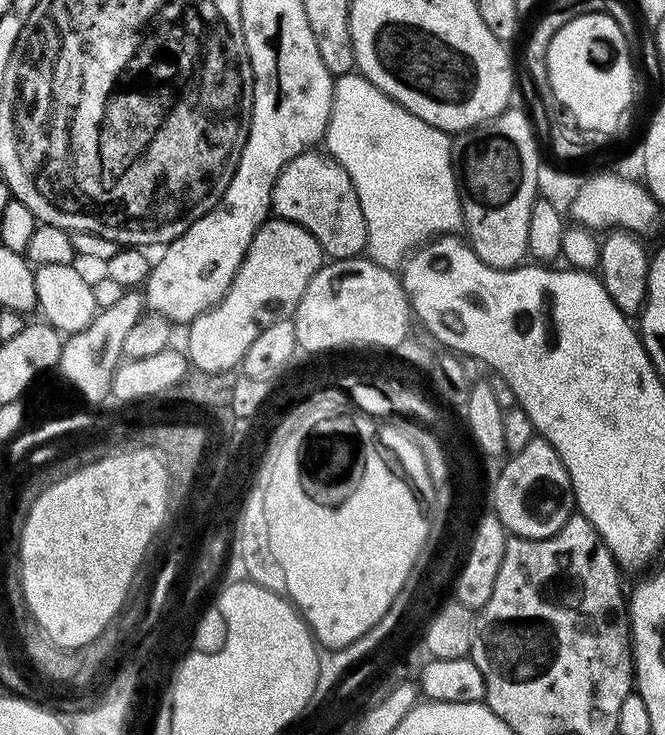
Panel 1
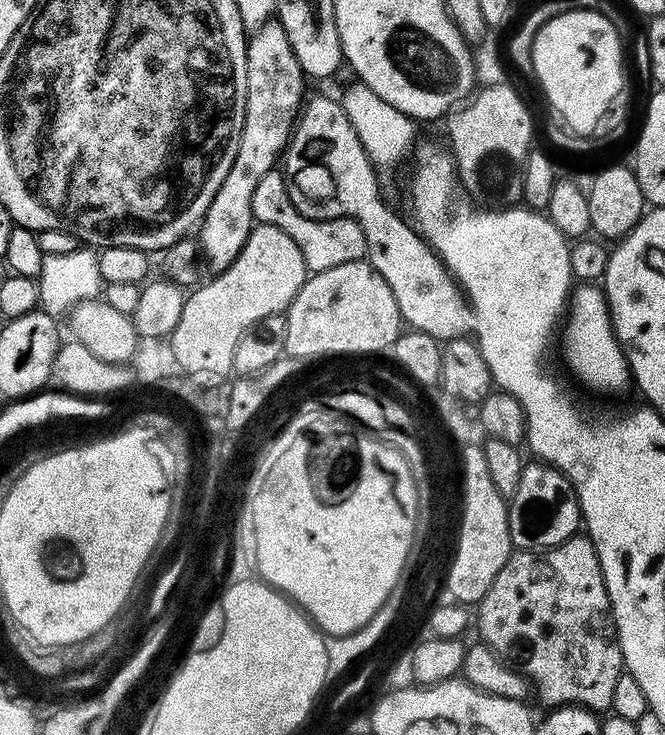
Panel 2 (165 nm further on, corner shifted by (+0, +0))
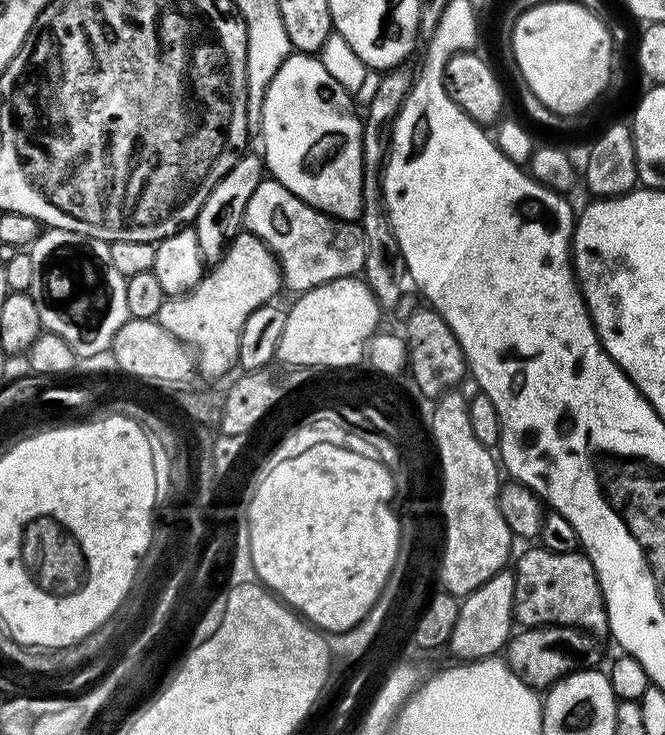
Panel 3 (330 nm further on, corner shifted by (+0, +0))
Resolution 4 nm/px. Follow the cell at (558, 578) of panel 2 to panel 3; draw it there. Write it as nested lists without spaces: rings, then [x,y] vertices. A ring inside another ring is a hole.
[[[543,546],[525,548],[528,549],[514,565],[516,585],[512,615],[515,623],[524,628],[543,628],[546,624],[574,626],[591,636],[603,637],[608,632],[608,611],[598,574],[587,554],[580,550],[556,553]]]

